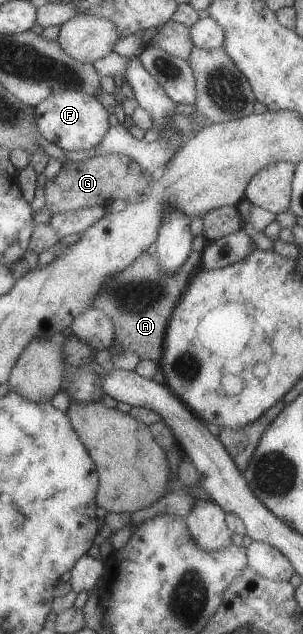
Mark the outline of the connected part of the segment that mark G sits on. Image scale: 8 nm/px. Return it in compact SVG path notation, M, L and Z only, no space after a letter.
M124 154L97 155L81 163L68 162L55 178L47 180L46 207L55 215L83 207L111 207L116 200L125 201L126 205L141 202L154 177L146 175L137 161Z

